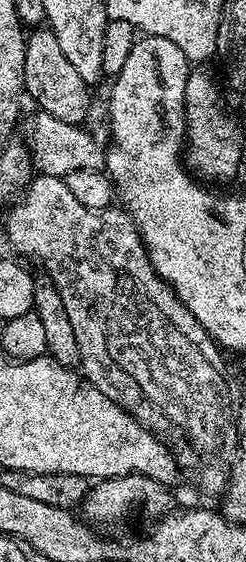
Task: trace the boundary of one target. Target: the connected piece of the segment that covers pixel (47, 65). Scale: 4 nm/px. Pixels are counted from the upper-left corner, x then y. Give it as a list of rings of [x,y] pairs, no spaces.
[[[37,28],[27,36],[23,90],[28,97],[30,95],[38,103],[37,108],[41,112],[46,112],[69,125],[79,125],[85,122],[84,119],[90,107],[89,86],[73,69],[72,63],[65,58],[59,40],[49,28]]]

